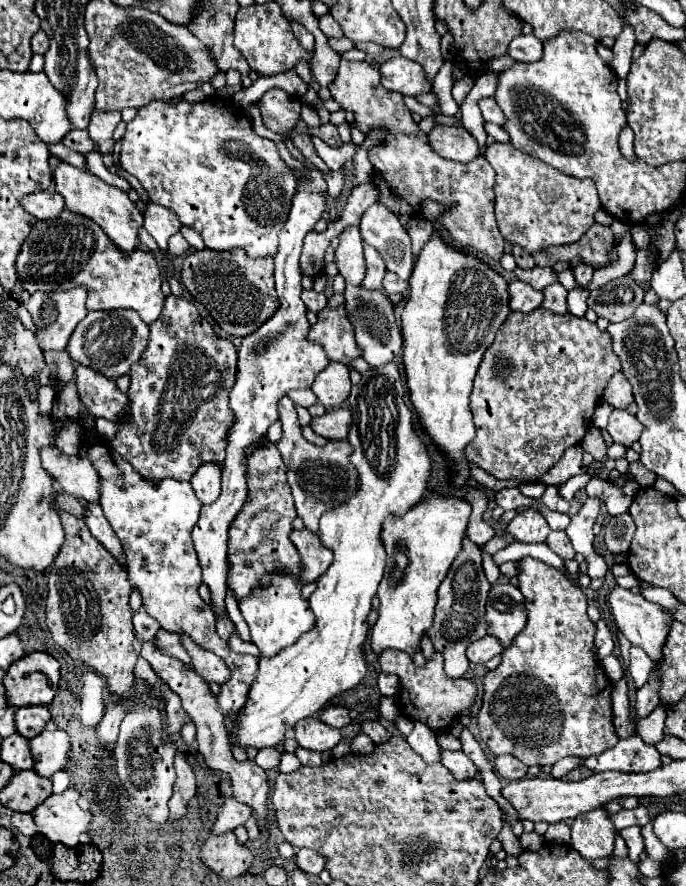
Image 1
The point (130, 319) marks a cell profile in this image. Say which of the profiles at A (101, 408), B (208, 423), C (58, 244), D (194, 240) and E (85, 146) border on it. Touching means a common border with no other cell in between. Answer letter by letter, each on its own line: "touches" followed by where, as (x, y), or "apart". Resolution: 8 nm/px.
A: touches (97, 371)
B: touches (143, 350)
C: touches (123, 308)
D: apart
E: apart

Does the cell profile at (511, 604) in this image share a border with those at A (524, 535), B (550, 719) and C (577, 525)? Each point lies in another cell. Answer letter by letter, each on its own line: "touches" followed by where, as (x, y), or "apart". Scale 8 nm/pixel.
A: apart
B: touches (526, 614)
C: apart

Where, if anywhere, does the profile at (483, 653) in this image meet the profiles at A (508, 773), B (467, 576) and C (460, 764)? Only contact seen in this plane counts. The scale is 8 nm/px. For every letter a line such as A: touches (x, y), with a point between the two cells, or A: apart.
A: apart
B: touches (472, 643)
C: apart

